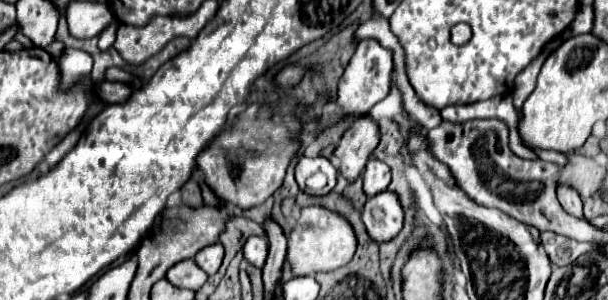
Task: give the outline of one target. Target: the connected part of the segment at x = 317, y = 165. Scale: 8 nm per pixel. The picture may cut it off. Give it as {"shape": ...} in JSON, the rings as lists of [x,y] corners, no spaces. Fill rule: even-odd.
{"shape":[[[303,155],[299,159],[297,167],[295,167],[295,177],[297,177],[297,183],[299,183],[301,191],[317,193],[317,195],[325,195],[325,193],[333,191],[333,187],[337,183],[337,175],[339,175],[339,171],[333,167],[333,163],[329,159],[325,159],[325,157],[321,157],[321,155],[317,155],[317,157],[305,157]],[[315,173],[325,175],[325,185],[321,189],[317,189],[317,191],[307,185],[309,177],[313,177]]]}

